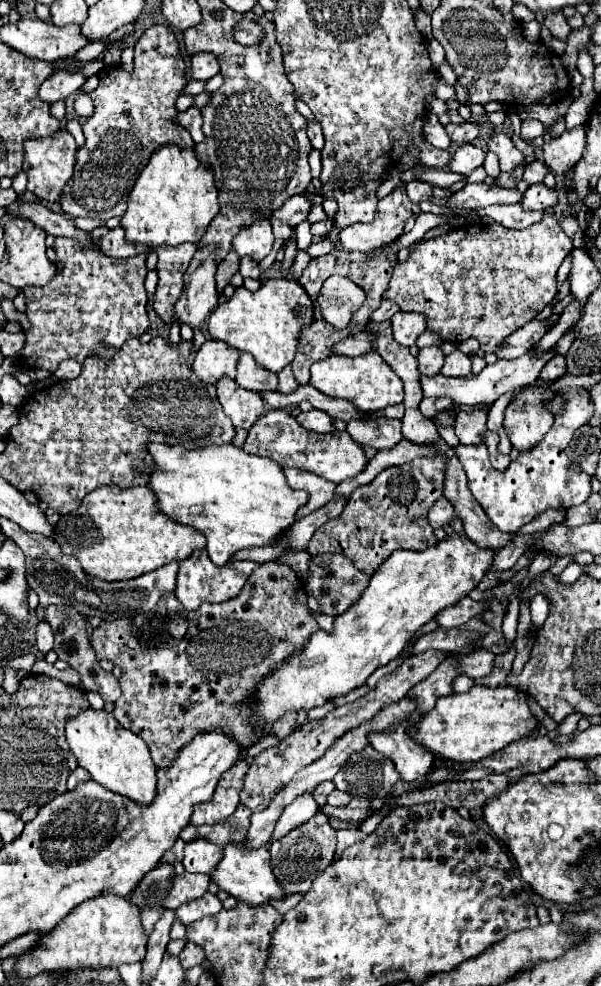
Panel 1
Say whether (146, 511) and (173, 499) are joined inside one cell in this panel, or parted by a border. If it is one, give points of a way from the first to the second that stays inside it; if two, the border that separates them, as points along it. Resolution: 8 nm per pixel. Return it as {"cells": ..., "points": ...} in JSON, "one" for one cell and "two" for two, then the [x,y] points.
{"cells":"two","points":[[146,485],[155,495],[156,506],[159,508],[159,511],[162,511],[174,522],[194,527],[205,536],[205,551]]}

